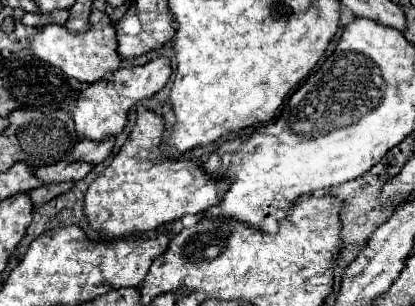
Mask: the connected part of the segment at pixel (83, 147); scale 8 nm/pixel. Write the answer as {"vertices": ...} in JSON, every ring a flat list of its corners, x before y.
{"vertices":[[108,138,104,142,92,142,92,140,80,140,74,146,74,160,82,160,88,164,100,164,108,158,108,154,112,152,114,146,114,138]]}

